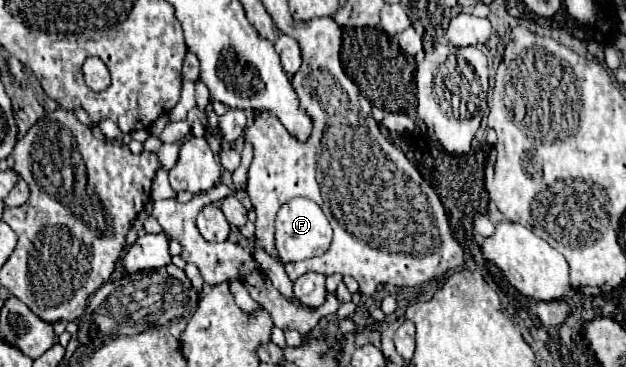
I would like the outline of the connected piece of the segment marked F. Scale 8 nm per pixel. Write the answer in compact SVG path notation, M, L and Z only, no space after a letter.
M301 196L293 198L285 202L277 212L277 220L275 220L277 262L285 266L289 262L299 262L299 260L307 260L313 256L321 256L329 248L331 236L333 236L331 224L327 216L323 214L323 210L317 206L317 202L309 198L301 198Z

